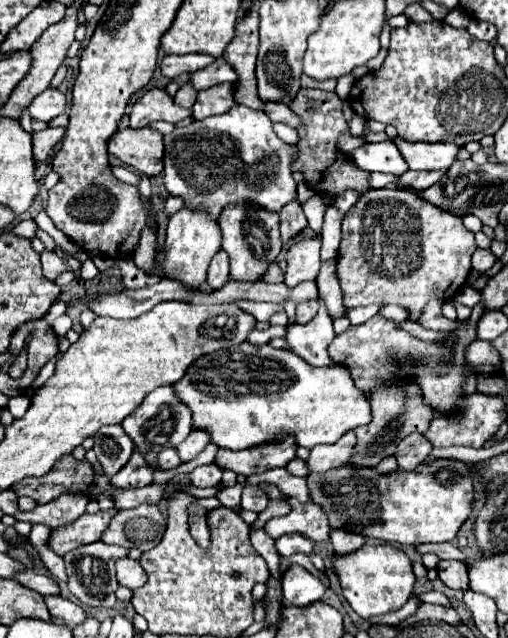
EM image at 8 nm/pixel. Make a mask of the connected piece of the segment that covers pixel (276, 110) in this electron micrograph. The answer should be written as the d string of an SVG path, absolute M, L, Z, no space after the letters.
M263 102L263 112L273 122L283 122L287 126L299 126L299 118L283 102Z

